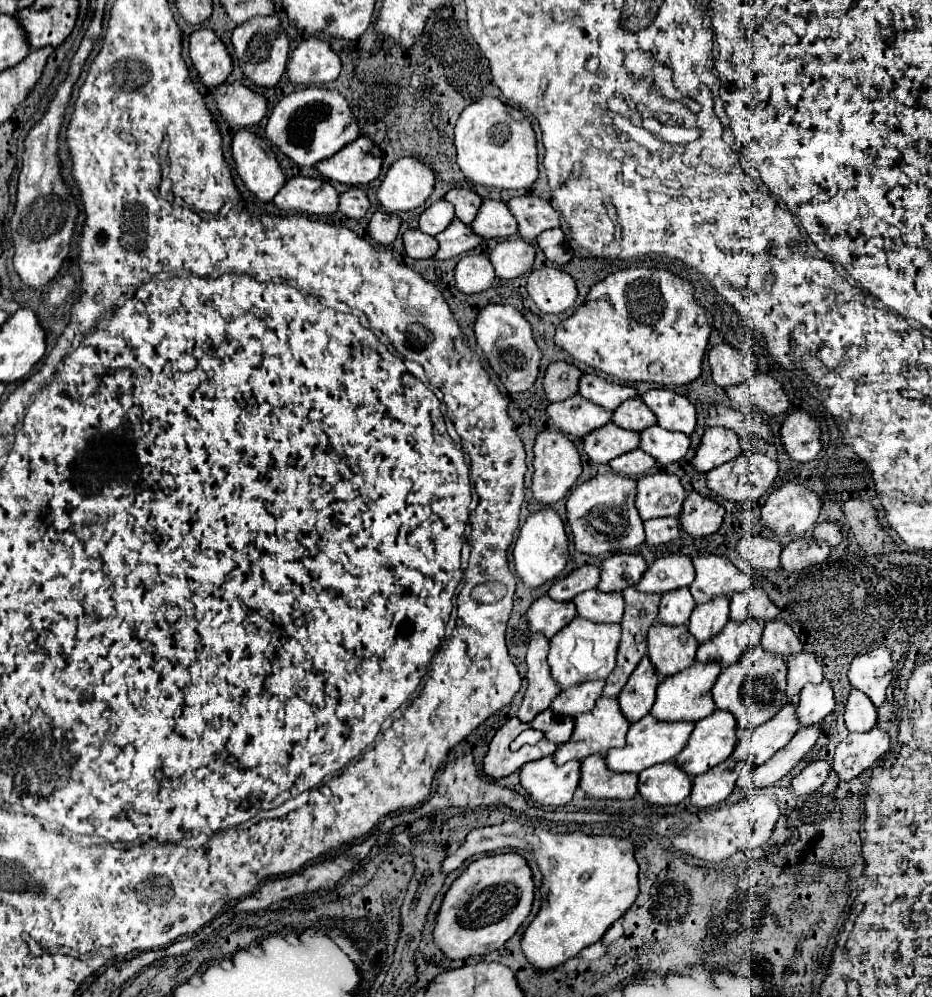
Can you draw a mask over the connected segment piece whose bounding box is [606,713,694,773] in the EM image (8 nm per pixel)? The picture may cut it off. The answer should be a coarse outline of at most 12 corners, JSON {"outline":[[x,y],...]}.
{"outline":[[648,713],[630,725],[626,747],[610,749],[618,773],[672,761],[694,721],[664,725]]}

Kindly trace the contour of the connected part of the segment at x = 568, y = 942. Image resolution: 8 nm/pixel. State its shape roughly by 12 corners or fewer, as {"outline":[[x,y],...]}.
{"outline":[[506,821],[470,831],[442,873],[500,847],[544,875],[522,937],[536,969],[600,941],[636,901],[630,839]]}

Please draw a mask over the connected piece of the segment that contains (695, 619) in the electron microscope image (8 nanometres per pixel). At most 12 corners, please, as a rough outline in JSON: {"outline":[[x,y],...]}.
{"outline":[[728,597],[694,607],[688,629],[700,643],[728,623]]}

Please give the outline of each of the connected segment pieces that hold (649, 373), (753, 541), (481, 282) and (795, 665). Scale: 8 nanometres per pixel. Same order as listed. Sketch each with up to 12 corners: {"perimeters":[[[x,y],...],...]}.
{"perimeters":[[[666,269],[590,287],[556,345],[622,383],[702,373],[712,315]],[[748,535],[738,553],[754,569],[778,569],[782,545]],[[464,255],[456,265],[462,293],[480,293],[494,277],[486,255]],[[812,653],[790,655],[788,697],[796,697],[806,683],[824,679]]]}

